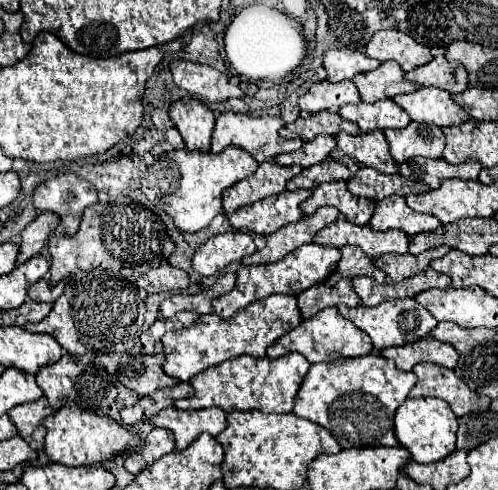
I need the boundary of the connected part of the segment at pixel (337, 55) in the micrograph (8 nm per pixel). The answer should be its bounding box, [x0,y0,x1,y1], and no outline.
[323,50,379,82]

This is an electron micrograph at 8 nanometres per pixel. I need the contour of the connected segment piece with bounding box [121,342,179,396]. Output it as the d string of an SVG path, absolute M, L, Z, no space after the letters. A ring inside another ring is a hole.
M157 342L153 356L139 354L135 358L133 356L129 358L127 368L121 372L121 382L139 396L149 396L159 388L179 384L177 378L165 374L163 362L165 362L163 344ZM151 362L153 362L153 366L151 366Z

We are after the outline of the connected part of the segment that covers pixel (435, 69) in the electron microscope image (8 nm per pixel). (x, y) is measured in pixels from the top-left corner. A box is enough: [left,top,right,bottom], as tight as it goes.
[405,56,469,94]

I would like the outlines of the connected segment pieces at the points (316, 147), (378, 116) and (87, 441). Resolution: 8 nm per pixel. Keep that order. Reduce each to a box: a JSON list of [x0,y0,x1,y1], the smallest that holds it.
[[273,136,335,168],[339,100,411,132],[43,404,133,466]]

